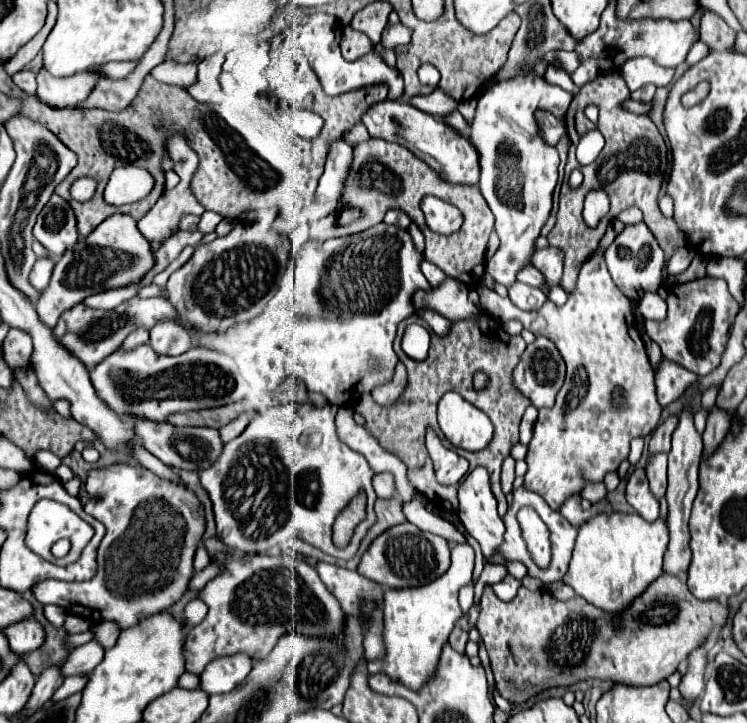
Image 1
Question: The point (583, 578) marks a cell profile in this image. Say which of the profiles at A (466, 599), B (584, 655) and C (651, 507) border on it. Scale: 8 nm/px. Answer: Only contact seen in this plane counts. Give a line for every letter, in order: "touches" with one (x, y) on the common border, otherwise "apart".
A: apart
B: touches (595, 606)
C: touches (646, 519)

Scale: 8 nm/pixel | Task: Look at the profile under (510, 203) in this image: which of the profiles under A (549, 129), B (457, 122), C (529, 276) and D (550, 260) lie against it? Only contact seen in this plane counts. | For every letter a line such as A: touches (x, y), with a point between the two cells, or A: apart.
A: touches (537, 125)
B: touches (471, 129)
C: touches (522, 269)
D: touches (532, 256)

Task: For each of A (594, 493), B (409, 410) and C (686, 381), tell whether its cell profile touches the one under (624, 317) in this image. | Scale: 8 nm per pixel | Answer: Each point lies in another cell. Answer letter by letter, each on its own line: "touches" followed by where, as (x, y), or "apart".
A: touches (588, 480)
B: touches (493, 318)
C: touches (656, 390)

